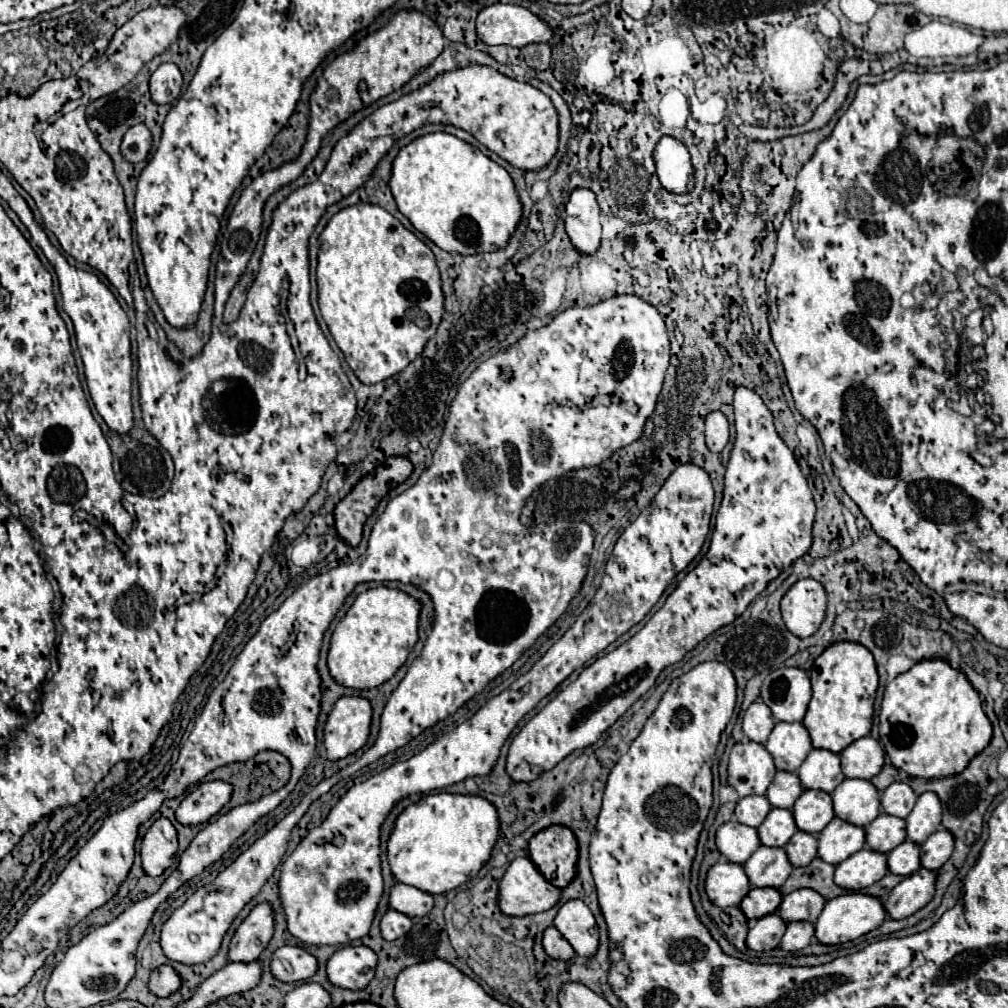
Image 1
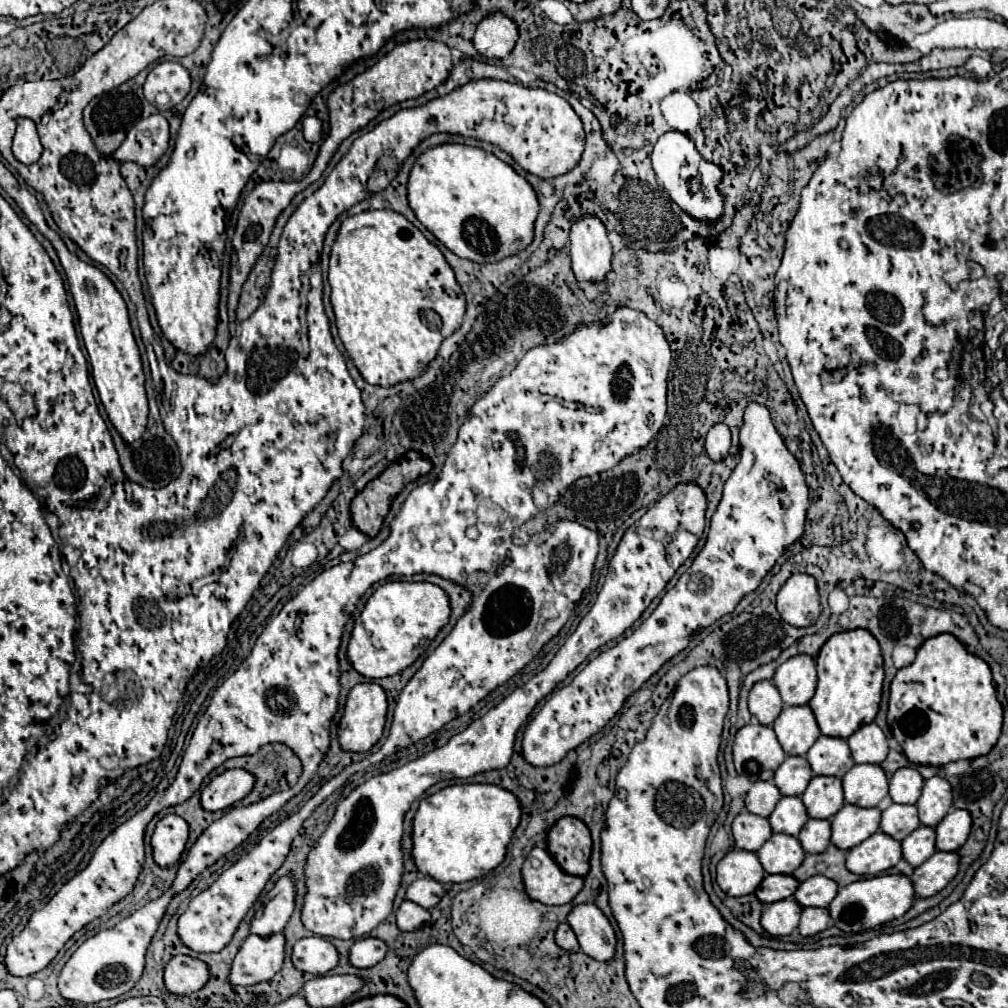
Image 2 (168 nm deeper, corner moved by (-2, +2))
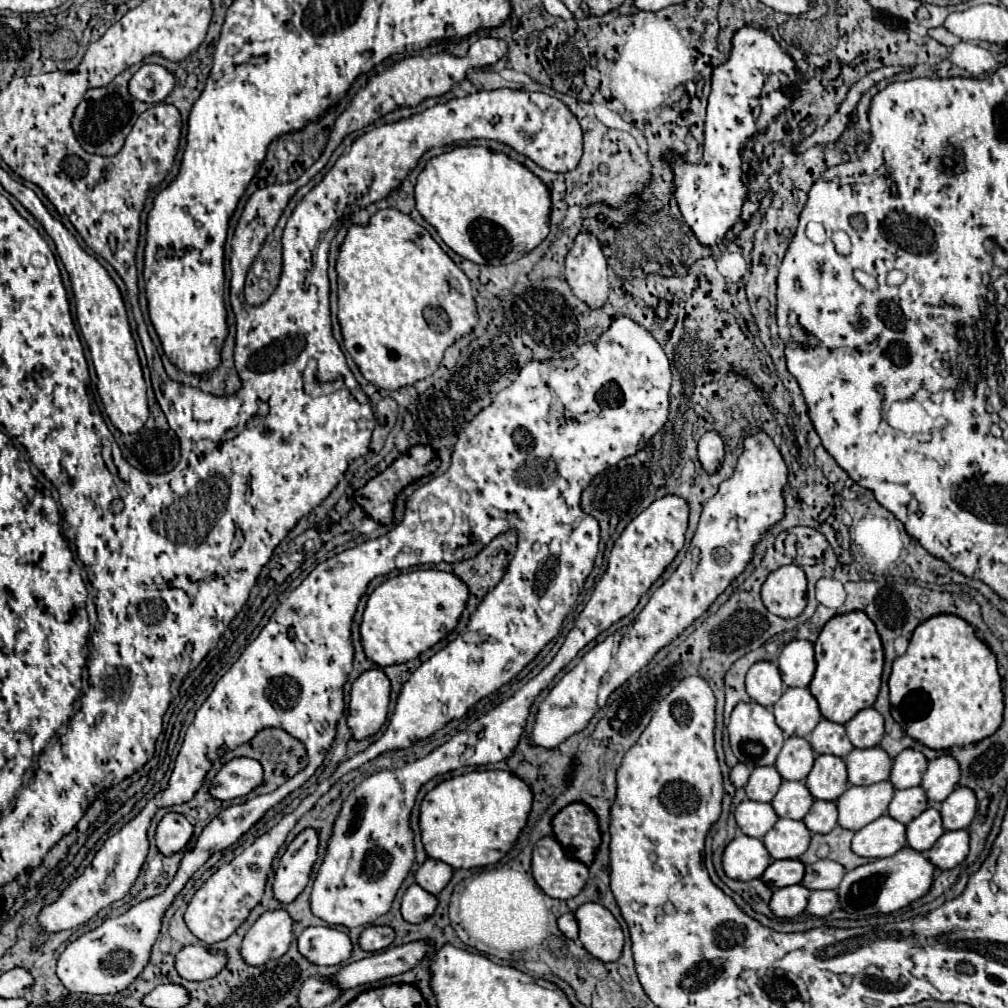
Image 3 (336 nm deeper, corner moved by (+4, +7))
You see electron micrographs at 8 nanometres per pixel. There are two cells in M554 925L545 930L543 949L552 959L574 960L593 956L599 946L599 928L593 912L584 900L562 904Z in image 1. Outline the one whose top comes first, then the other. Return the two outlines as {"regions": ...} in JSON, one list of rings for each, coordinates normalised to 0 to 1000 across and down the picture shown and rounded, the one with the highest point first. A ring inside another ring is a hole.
{"regions":[[[[563,893],[550,912],[551,921],[568,938],[571,950],[585,950],[592,944],[594,921],[590,908],[579,893]]],[[[550,918],[541,923],[538,938],[543,947],[548,951],[565,953],[571,950],[568,938],[564,937],[564,934],[557,928],[557,925]]]]}

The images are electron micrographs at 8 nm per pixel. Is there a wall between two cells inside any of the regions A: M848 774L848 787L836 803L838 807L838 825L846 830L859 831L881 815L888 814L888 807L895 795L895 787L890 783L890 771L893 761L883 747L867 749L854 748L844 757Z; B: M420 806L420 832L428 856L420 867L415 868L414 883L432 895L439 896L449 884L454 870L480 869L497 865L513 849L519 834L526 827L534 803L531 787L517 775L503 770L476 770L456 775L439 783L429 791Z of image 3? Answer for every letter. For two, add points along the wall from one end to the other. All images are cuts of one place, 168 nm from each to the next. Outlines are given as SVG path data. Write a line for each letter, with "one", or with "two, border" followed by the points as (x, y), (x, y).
A: two, border (887, 780), (880, 780), (871, 785), (849, 785)
B: two, border (428, 858), (437, 858), (446, 862), (453, 870)

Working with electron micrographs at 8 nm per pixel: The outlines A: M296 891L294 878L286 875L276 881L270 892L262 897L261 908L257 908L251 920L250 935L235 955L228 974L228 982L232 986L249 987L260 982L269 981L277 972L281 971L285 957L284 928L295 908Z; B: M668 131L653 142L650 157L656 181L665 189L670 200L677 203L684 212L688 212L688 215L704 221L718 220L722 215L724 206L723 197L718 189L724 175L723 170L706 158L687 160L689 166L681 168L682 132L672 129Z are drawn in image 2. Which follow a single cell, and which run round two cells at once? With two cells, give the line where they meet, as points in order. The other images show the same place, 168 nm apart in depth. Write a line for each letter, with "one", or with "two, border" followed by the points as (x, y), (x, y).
A: two, border (282, 931), (268, 936), (250, 934)
B: one

